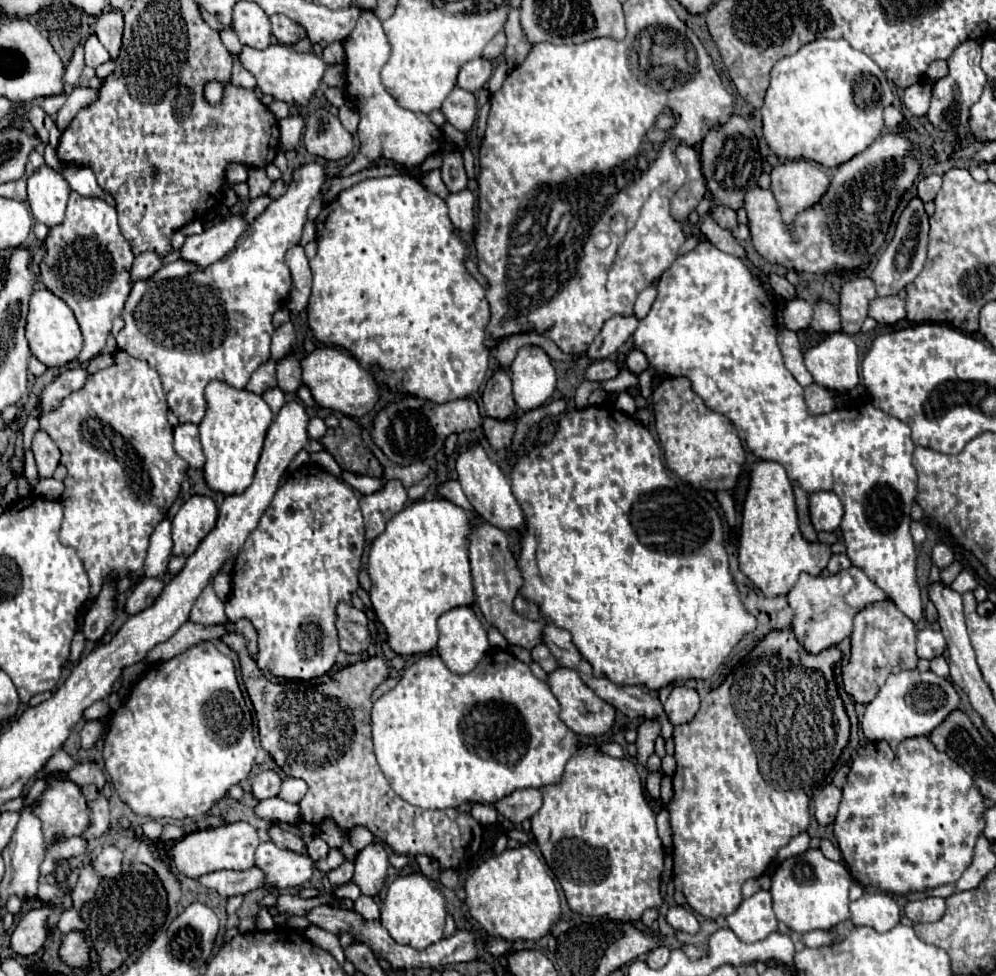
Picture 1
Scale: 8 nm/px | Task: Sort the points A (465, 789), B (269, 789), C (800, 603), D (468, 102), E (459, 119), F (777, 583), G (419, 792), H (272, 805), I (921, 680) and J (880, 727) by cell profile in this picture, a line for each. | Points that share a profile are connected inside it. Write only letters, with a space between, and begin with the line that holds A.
A G
B
C
D E
F
H
I J

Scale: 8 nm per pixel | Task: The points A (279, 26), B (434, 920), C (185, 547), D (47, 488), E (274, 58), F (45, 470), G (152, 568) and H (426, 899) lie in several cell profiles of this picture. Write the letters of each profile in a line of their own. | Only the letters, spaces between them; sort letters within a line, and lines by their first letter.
A
B H
C
D
E
F
G

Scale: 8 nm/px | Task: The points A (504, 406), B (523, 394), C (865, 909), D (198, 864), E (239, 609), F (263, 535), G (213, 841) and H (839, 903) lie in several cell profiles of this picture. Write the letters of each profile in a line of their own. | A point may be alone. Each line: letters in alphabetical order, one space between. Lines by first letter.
A
B
C
D G
E F
H

